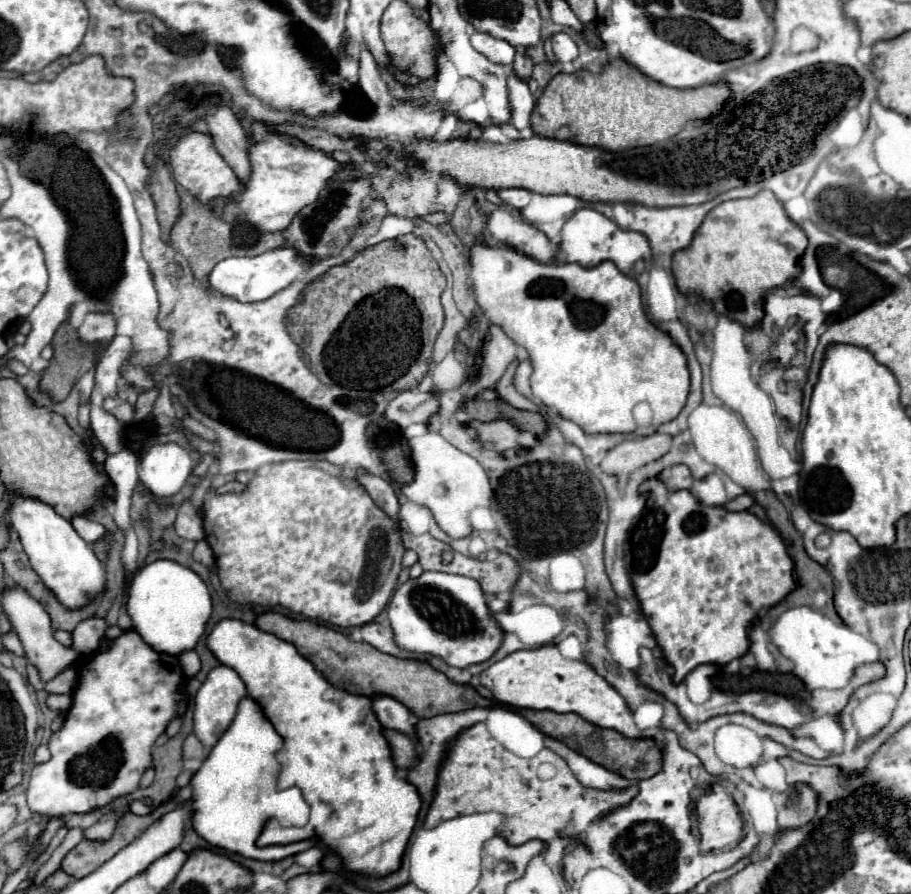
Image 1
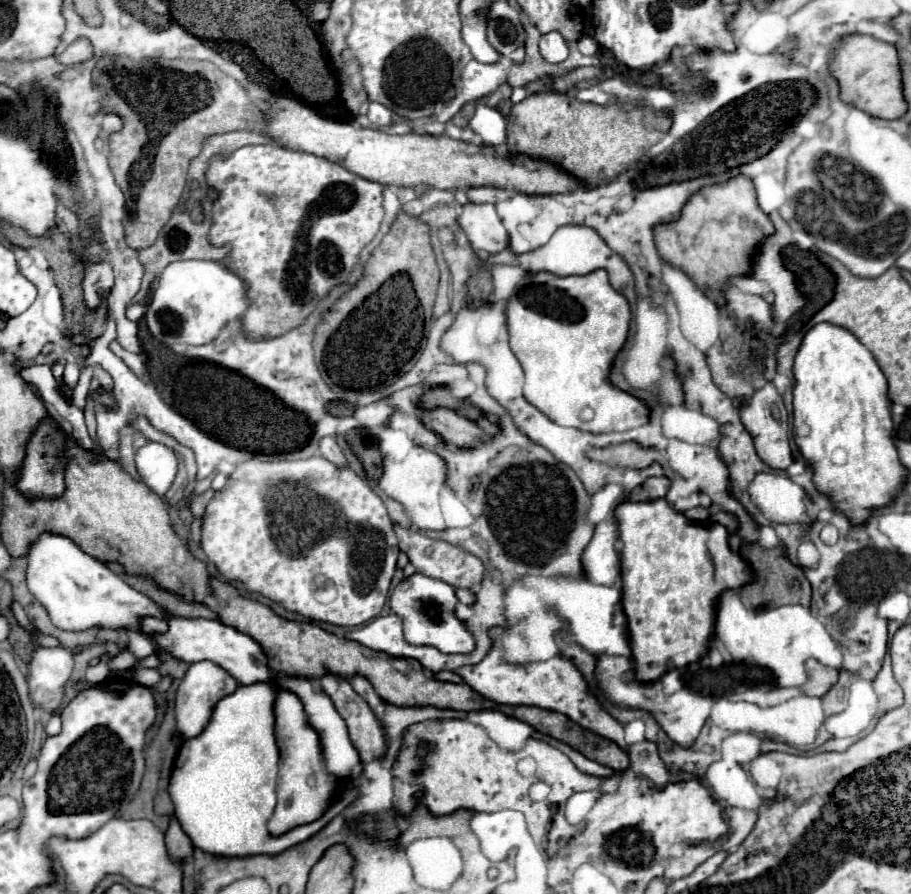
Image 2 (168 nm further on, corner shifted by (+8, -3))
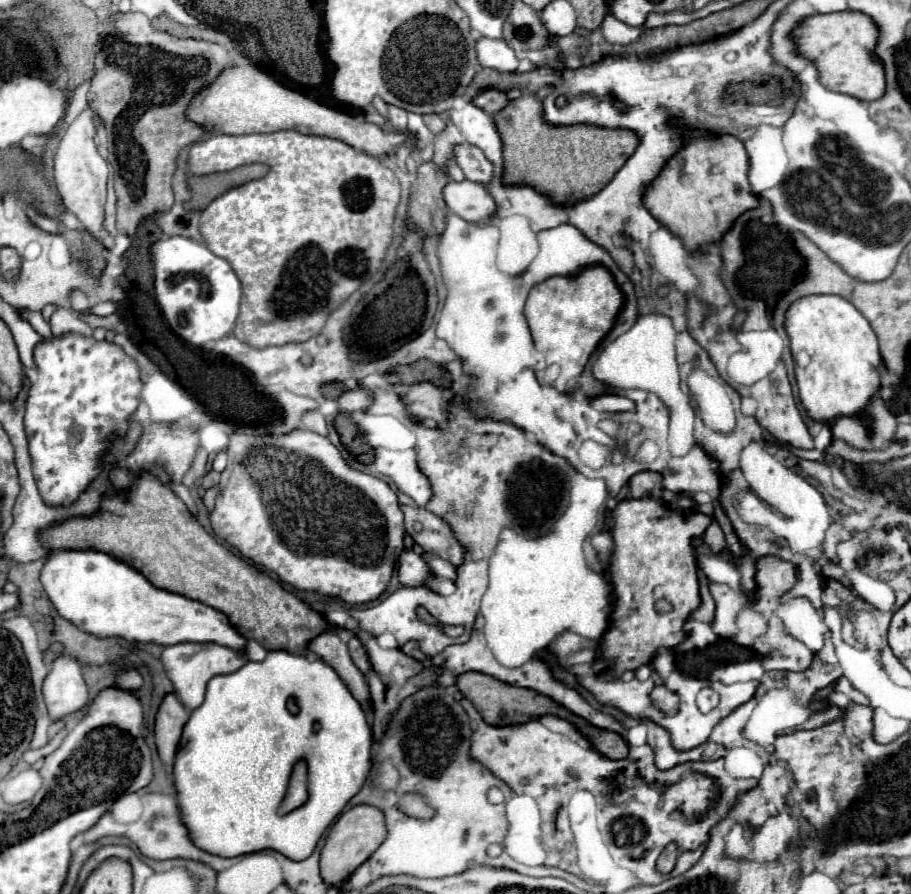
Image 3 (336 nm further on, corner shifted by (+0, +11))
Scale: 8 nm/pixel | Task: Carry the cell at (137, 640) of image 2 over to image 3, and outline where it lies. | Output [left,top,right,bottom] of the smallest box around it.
[160,644,248,710]

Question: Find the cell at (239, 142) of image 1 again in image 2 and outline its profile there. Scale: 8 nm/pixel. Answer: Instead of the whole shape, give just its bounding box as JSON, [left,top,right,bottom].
[206,144,384,340]

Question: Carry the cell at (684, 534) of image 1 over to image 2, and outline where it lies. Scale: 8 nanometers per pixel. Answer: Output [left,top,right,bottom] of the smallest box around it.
[614,498,752,682]

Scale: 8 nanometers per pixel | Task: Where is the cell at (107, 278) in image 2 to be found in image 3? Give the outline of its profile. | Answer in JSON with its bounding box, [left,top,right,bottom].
[54,108,114,248]

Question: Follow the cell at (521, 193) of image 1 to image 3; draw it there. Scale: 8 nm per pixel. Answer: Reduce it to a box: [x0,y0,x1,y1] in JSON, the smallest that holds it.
[454,144,494,184]

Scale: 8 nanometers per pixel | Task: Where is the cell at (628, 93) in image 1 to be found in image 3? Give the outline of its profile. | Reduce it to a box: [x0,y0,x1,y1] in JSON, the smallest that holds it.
[494,96,640,204]

